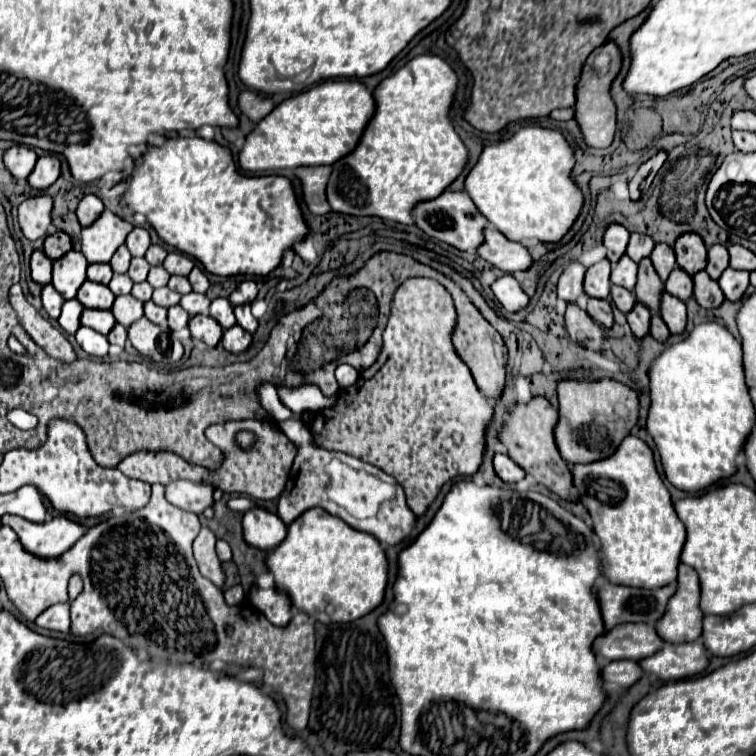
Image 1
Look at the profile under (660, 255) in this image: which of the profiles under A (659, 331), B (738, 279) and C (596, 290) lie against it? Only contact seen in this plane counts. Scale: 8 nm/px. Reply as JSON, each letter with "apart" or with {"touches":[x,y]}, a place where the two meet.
{"A":"apart","B":"apart","C":"apart"}

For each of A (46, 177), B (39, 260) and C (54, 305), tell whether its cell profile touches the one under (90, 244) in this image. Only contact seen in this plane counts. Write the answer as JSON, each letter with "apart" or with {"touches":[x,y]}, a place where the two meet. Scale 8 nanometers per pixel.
{"A":"apart","B":"apart","C":"apart"}

